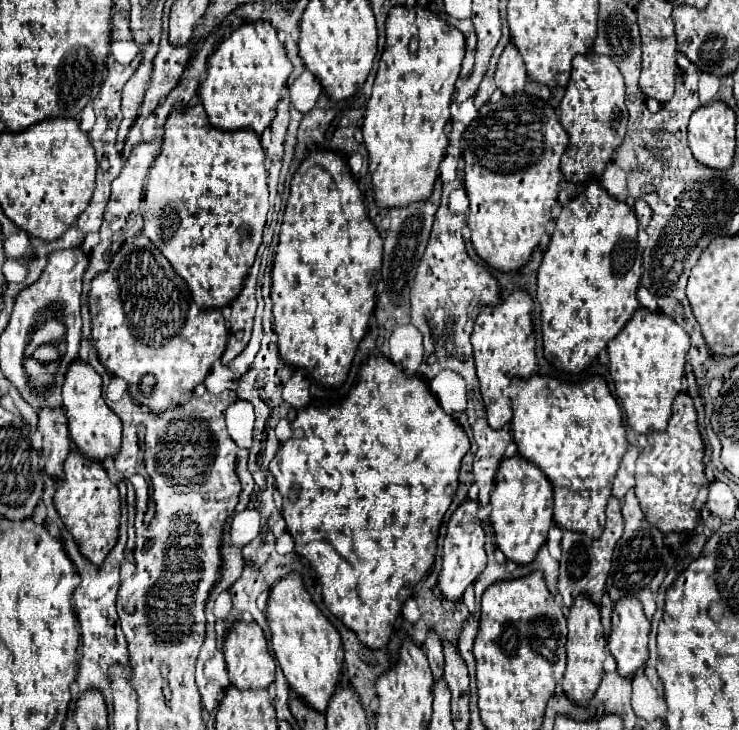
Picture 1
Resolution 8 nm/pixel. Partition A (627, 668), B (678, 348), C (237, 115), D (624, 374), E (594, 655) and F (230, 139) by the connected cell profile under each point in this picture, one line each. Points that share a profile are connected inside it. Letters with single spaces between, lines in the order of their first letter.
A
B D
C
E
F

